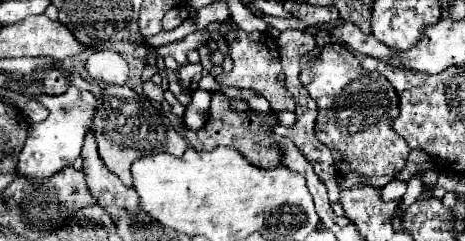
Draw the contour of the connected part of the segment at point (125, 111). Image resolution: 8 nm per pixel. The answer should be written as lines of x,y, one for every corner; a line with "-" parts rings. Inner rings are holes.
111,85
99,97
99,107
95,113
95,139
99,145
99,157
109,171
119,175
123,185
131,185
131,163
139,157
151,153
169,153
181,157
187,149
187,141
175,131
169,119
153,115
165,115
161,109
153,107
143,95
133,91
127,85

